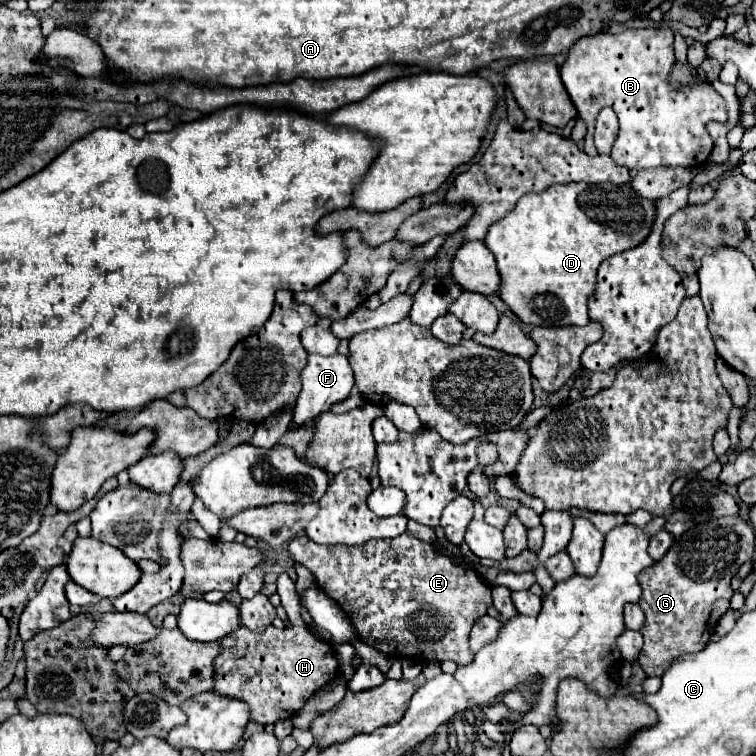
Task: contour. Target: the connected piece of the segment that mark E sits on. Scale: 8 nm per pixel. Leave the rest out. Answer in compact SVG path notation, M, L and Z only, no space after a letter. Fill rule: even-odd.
M408 530L392 540L368 540L360 546L320 546L306 536L296 536L288 544L288 556L294 564L314 574L316 584L348 614L360 640L374 646L384 656L408 658L412 662L472 662L474 654L468 648L468 636L474 622L484 616L488 604L492 604L490 586L478 578L472 566L456 564L450 556L436 550L434 544L418 540Z

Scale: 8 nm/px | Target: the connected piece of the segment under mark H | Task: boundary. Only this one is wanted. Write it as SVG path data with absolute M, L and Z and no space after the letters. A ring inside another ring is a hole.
M286 570L278 576L276 585L281 605L289 613L292 626L286 630L276 630L274 626L270 626L264 632L252 632L250 628L244 628L244 624L240 624L236 632L220 638L218 642L224 652L216 656L216 680L212 688L212 692L218 696L244 700L250 708L250 722L262 726L292 718L316 690L320 690L334 678L334 672L338 668L332 646L312 634L300 618L300 600Z

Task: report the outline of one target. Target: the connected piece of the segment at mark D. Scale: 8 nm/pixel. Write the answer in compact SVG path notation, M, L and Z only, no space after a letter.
M576 182L576 184L556 184L552 188L548 188L546 192L540 192L540 194L528 194L524 198L518 200L516 208L512 212L508 212L508 216L504 216L502 220L498 220L496 224L492 224L492 228L488 228L488 234L484 238L484 244L492 250L494 258L496 258L496 264L498 264L498 272L500 272L500 288L498 288L498 298L524 322L524 324L532 324L532 326L584 326L588 324L588 306L586 306L586 300L588 296L594 292L594 284L596 284L596 270L598 266L618 254L618 252L624 252L624 250L630 250L634 248L636 244L640 244L650 228L652 228L652 222L654 222L654 202L652 200L646 200L646 198L636 198L634 192L628 188L628 186L612 186L612 188L586 188L584 184Z

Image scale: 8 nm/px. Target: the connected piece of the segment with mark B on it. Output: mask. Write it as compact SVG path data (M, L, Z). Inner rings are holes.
M666 28L666 30L636 30L636 32L634 32L634 30L626 30L626 32L622 32L622 34L600 32L600 34L596 34L596 36L586 36L584 40L578 40L578 44L574 44L574 48L570 50L570 54L568 54L564 66L560 68L560 76L562 76L562 82L564 82L564 86L566 86L566 90L568 90L568 94L570 94L572 104L578 108L578 118L582 118L582 120L586 122L588 132L586 132L586 138L584 138L584 152L586 152L588 156L596 156L596 154L598 154L598 150L594 148L594 142L592 142L592 130L594 130L594 122L596 122L598 110L610 106L616 113L616 116L618 116L618 122L620 122L618 138L614 140L612 150L610 150L612 160L614 160L616 164L620 164L620 166L624 166L624 168L642 170L642 168L656 168L656 166L664 166L664 168L698 168L698 166L702 166L702 164L708 162L710 152L712 152L712 148L714 148L714 142L712 142L710 134L706 132L706 124L712 122L712 120L716 120L716 122L726 122L726 120L728 120L726 102L724 102L724 98L722 98L710 84L704 84L704 86L700 86L700 88L688 88L688 90L674 90L674 88L668 86L668 74L670 74L670 70L672 70L672 66L674 66L674 46L672 46L672 44L674 44L674 34L672 34L668 28Z

